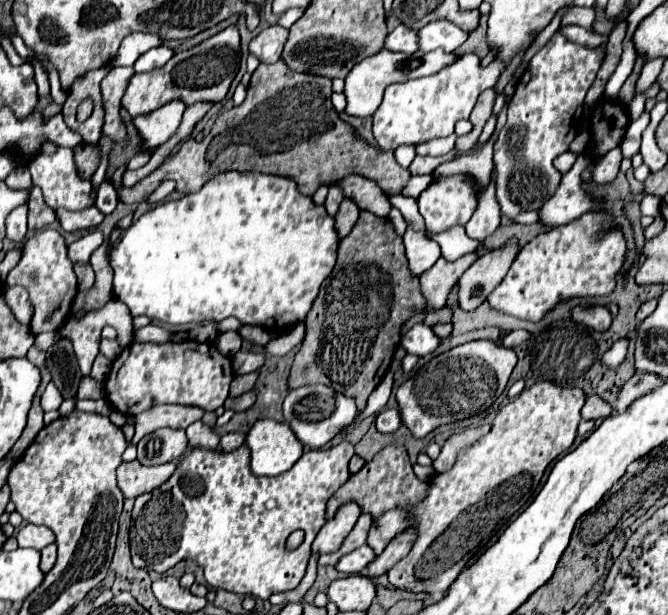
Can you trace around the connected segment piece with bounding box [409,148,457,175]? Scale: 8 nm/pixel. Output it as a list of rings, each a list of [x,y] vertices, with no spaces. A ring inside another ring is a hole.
[[[454,148],[448,152],[448,154],[436,158],[429,156],[416,156],[409,167],[409,171],[412,175],[432,173],[438,165],[455,159],[456,153],[457,151]]]

